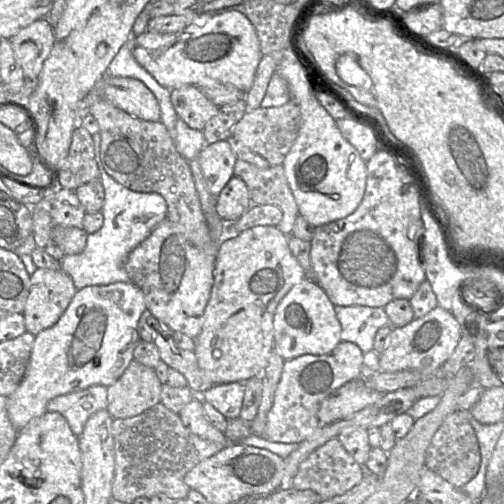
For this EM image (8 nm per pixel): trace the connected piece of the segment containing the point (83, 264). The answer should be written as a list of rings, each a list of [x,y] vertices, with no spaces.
[[[100,133],[93,134],[92,138],[99,179],[104,188],[104,204],[101,209],[103,225],[97,232],[87,235],[86,246],[81,253],[64,256],[61,260],[62,270],[71,277],[77,290],[92,285],[131,282],[125,269],[129,253],[167,218],[167,204],[160,194],[132,191],[104,171],[100,157]]]

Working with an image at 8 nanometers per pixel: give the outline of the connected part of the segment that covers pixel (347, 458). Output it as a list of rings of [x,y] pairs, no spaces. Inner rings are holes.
[[[332,438],[314,450],[301,462],[293,478],[292,487],[298,490],[312,490],[322,500],[329,500],[342,495],[359,484],[364,478],[361,465],[345,450],[340,440]]]

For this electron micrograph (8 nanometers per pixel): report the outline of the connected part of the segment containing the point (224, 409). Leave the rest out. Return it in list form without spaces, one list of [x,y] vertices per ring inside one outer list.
[[[240,382],[215,384],[199,394],[199,398],[210,403],[227,419],[235,419],[240,416],[244,391]]]

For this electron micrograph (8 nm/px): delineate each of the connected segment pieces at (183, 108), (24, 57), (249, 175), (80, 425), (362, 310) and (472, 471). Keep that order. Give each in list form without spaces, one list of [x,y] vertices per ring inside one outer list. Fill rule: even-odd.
[[[196,86],[172,89],[170,95],[178,117],[196,130],[203,130],[206,123],[219,111],[219,107]]]
[[[41,18],[21,29],[10,42],[24,78],[37,79],[53,47],[54,29],[46,18]]]
[[[237,159],[234,165],[234,176],[245,182],[252,204],[275,205],[281,209],[282,219],[278,228],[282,233],[290,236],[298,216],[298,207],[283,166],[259,168]]]
[[[93,385],[51,399],[46,409],[49,412],[62,414],[72,432],[78,437],[82,434],[85,424],[94,413],[107,409],[107,394],[107,387]]]
[[[335,306],[341,324],[341,341],[355,343],[364,354],[374,350],[377,331],[391,325],[384,308],[369,306]]]
[[[457,410],[446,417],[441,427],[432,438],[426,452],[425,468],[441,476],[454,487],[463,487],[473,479],[479,471],[481,452],[475,430],[465,417],[468,410]]]

